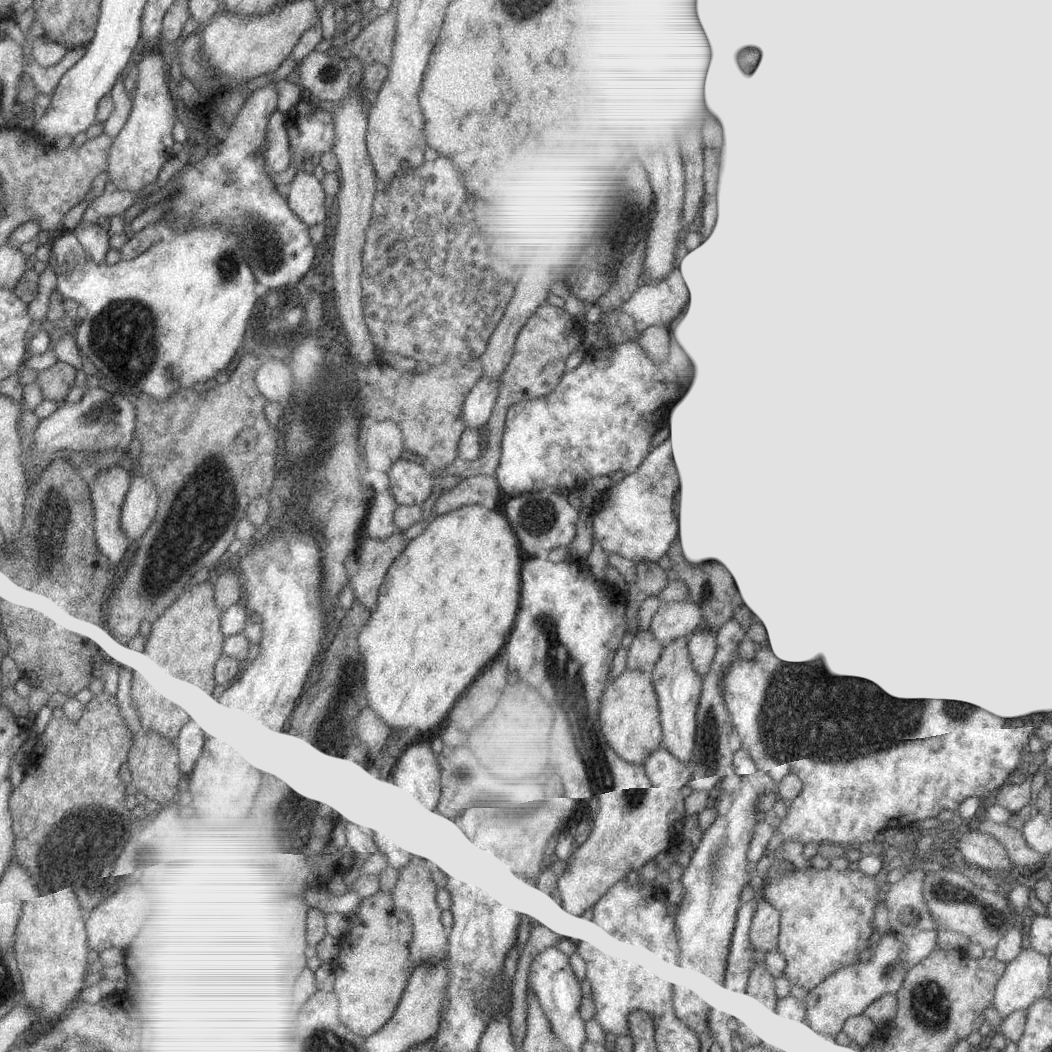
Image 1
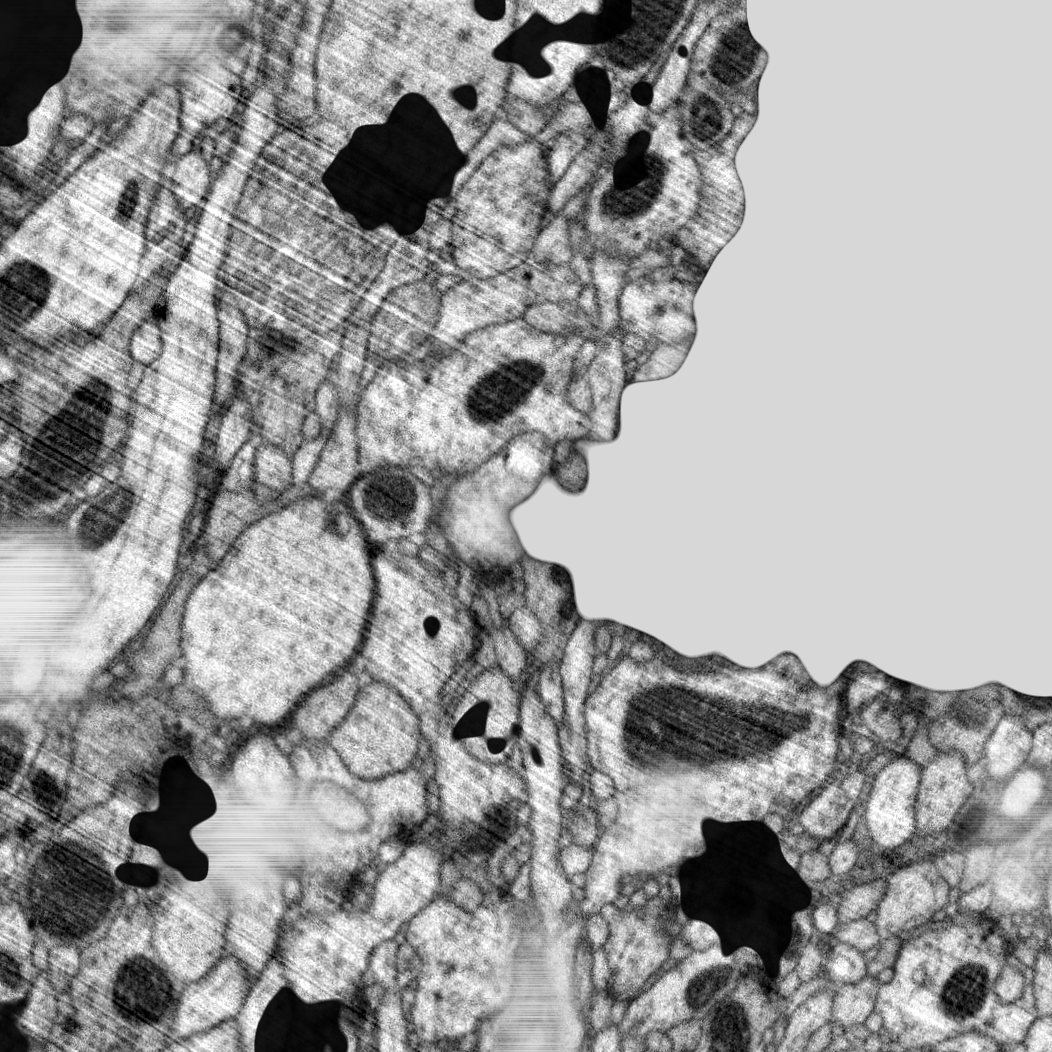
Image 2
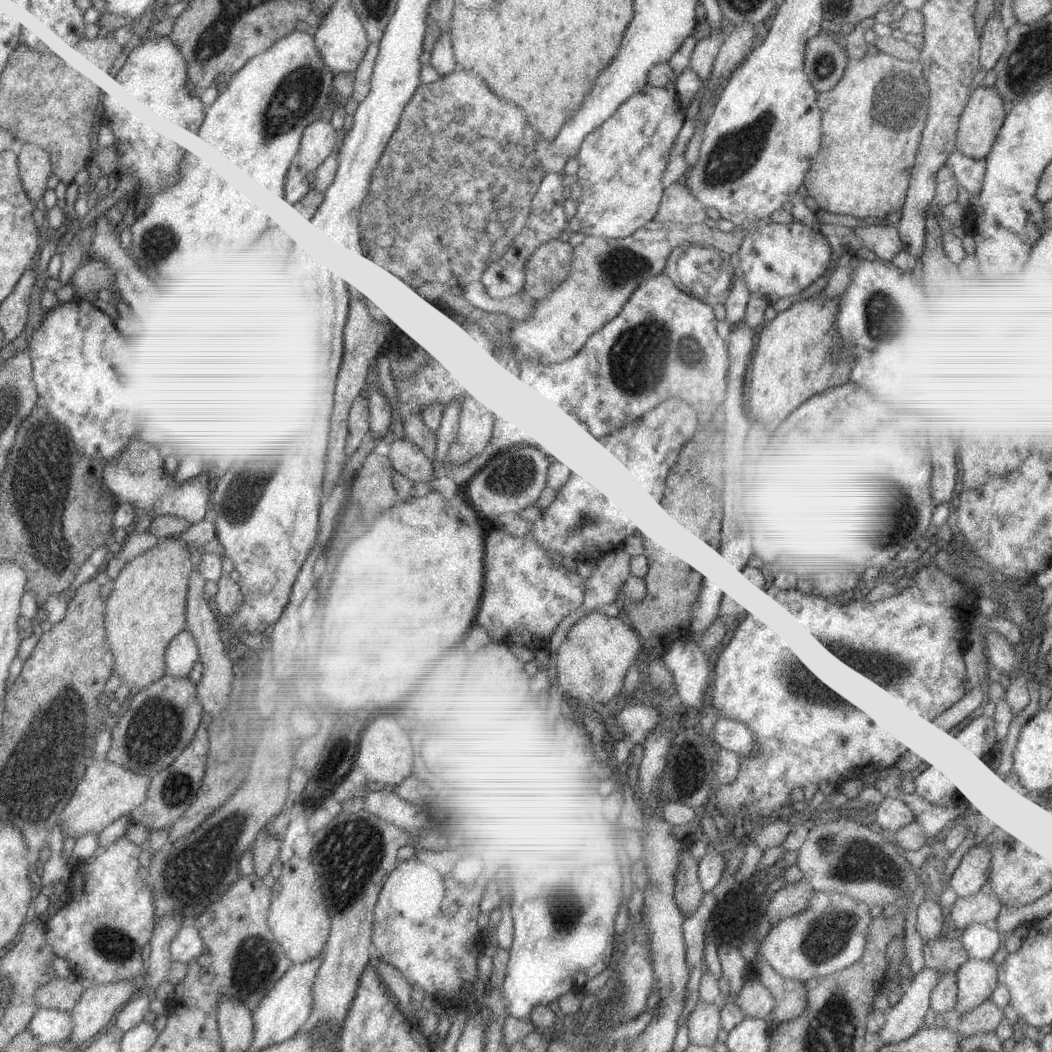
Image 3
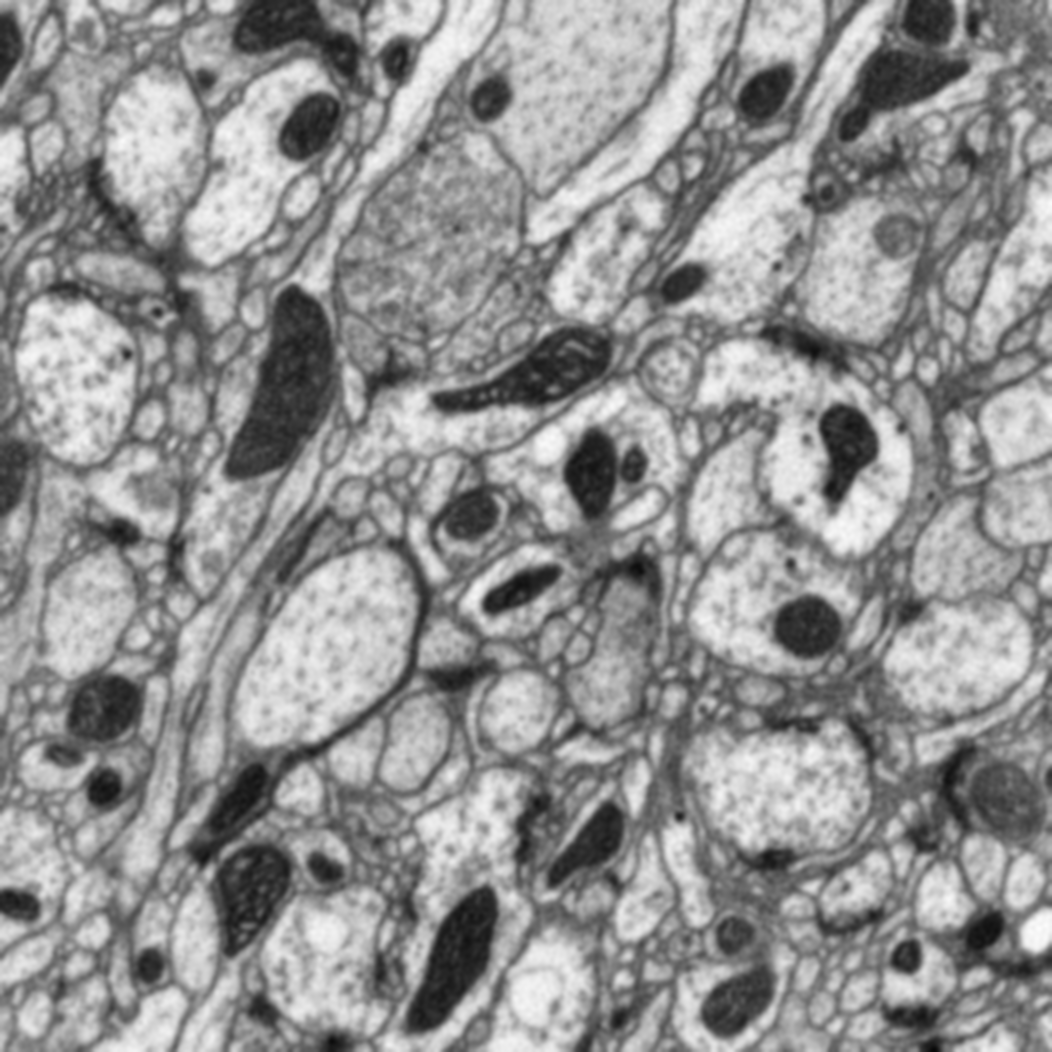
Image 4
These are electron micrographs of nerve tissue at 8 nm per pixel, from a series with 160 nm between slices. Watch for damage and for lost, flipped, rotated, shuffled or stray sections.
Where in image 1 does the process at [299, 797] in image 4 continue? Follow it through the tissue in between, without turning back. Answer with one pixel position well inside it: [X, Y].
[417, 776]

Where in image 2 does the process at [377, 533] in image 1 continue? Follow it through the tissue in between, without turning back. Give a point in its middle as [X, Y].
[239, 477]

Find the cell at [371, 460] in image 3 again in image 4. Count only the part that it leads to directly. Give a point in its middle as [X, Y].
[352, 496]

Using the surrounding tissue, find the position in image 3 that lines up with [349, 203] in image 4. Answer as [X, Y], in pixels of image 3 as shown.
[355, 159]

